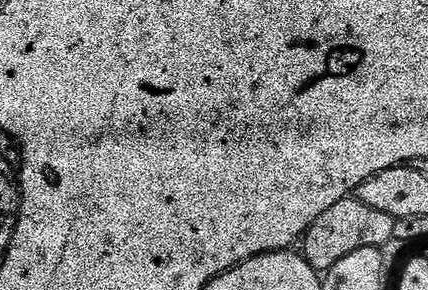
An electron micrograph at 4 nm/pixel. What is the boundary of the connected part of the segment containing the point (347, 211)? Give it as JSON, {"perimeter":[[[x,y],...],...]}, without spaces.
{"perimeter":[[[348,198],[337,202],[337,206],[329,206],[313,226],[304,234],[301,241],[301,255],[313,266],[313,270],[326,274],[341,258],[353,254],[353,250],[362,248],[388,247],[390,240],[396,239],[396,220],[389,214],[381,214],[381,210],[373,210],[373,206],[365,206],[358,198]]]}

